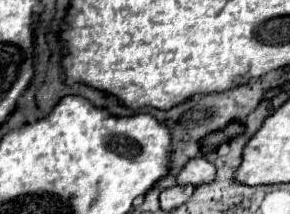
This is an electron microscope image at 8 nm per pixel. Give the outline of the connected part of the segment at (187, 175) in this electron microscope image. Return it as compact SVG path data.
M203 157L189 159L185 163L185 167L181 169L181 173L177 175L179 185L185 185L185 183L201 185L201 183L209 183L213 179L215 179L215 165L209 163L207 159L203 159Z

